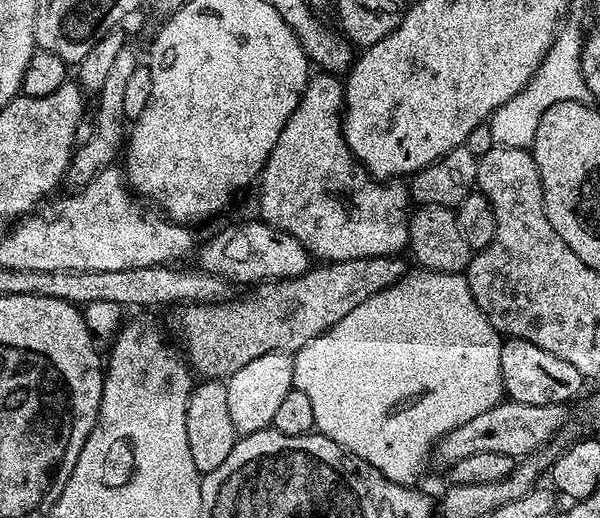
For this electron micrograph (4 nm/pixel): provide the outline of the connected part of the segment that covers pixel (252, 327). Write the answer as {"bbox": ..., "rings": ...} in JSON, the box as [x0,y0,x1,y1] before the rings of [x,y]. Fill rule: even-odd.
{"bbox":[176,255,406,381],"rings":[[[384,255],[316,265],[293,279],[277,279],[253,286],[249,290],[252,292],[241,299],[228,297],[215,303],[181,306],[176,327],[184,342],[186,362],[205,380],[226,381],[238,373],[242,365],[250,365],[254,357],[262,357],[271,351],[295,353],[342,321],[350,309],[398,282],[406,273],[402,260],[395,255]]]}

